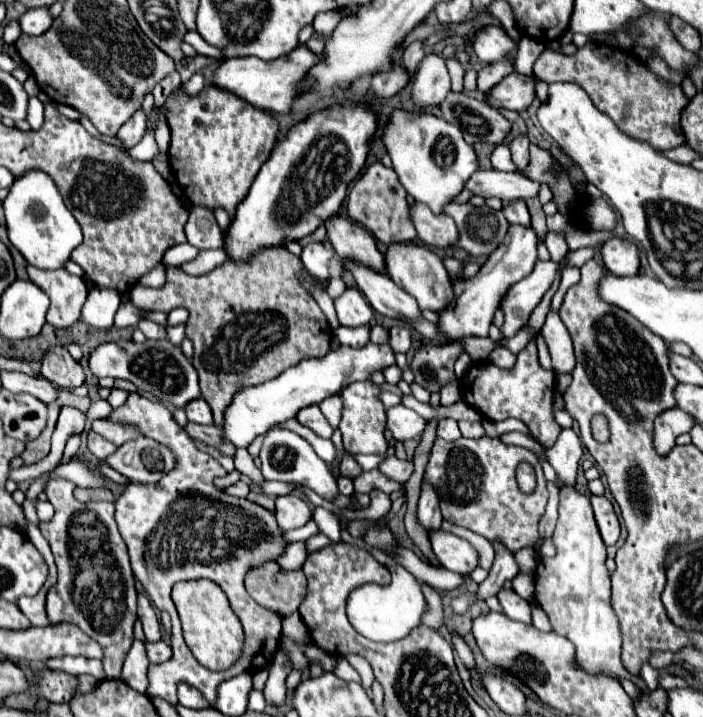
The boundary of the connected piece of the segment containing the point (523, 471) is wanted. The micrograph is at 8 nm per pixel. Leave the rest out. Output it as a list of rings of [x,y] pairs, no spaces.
[[[522,463],[516,471],[516,477],[518,477],[518,485],[522,491],[530,493],[536,485],[536,477],[534,477],[534,469],[528,465],[528,463]]]

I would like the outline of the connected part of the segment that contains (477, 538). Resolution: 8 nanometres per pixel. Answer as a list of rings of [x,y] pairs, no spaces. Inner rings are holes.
[[[442,523],[442,529],[446,531],[454,531],[456,535],[466,539],[478,552],[479,554],[479,566],[490,570],[495,559],[495,551],[491,543],[484,537],[472,532],[471,530],[465,529],[454,523]]]

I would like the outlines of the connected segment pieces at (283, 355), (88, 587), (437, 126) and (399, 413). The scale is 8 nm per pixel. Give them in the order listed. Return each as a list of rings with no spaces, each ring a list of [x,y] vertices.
[[[286,247],[262,249],[248,263],[224,261],[216,269],[206,275],[188,275],[180,267],[166,267],[166,283],[158,289],[148,287],[132,287],[132,303],[146,311],[162,311],[170,313],[176,307],[188,309],[190,317],[186,323],[186,337],[194,343],[194,359],[192,365],[200,377],[200,391],[206,403],[214,413],[214,423],[222,425],[222,413],[226,405],[232,401],[232,395],[242,385],[260,385],[278,373],[286,371],[292,365],[298,365],[304,359],[322,357],[328,353],[328,345],[332,339],[332,329],[318,307],[316,299],[310,291],[306,291],[298,279],[304,265],[300,257],[292,255]]]
[[[56,479],[46,487],[48,501],[54,505],[54,517],[40,521],[40,533],[50,543],[58,567],[58,583],[46,595],[46,615],[50,623],[74,623],[86,635],[100,643],[106,679],[118,679],[124,657],[134,641],[136,589],[116,521],[114,503],[80,503],[74,499],[72,481]]]
[[[396,109],[384,125],[382,143],[392,157],[394,171],[404,189],[414,197],[414,201],[428,205],[434,213],[440,213],[442,205],[450,203],[478,169],[478,157],[464,141],[462,131],[432,113]]]
[[[396,405],[394,409],[386,411],[388,421],[386,427],[392,431],[392,435],[398,441],[406,441],[406,439],[414,439],[416,435],[422,435],[424,427],[426,427],[426,419],[420,417],[416,411]]]

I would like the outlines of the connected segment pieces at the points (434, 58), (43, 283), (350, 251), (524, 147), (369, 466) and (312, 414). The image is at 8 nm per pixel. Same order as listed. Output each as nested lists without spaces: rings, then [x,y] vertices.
[[[428,51],[412,81],[414,101],[420,107],[434,107],[438,105],[438,101],[442,101],[442,97],[446,97],[448,91],[450,91],[450,77],[444,57],[434,51]]]
[[[28,267],[28,275],[30,281],[50,297],[46,321],[52,327],[66,329],[80,319],[80,309],[88,295],[88,287],[82,277],[70,275],[66,269],[44,271],[34,267]]]
[[[332,217],[330,221],[326,221],[326,229],[334,251],[342,259],[358,261],[378,273],[386,273],[384,255],[378,251],[374,237],[366,229],[350,219],[340,217]]]
[[[518,135],[510,141],[510,151],[512,151],[512,161],[516,163],[518,171],[522,171],[528,165],[528,147],[530,147],[530,139],[528,135]]]
[[[355,454],[353,457],[355,457],[363,471],[369,471],[378,468],[378,465],[380,465],[382,461],[382,457],[378,455]]]
[[[310,405],[310,407],[306,407],[306,409],[300,409],[298,415],[296,415],[296,419],[298,419],[304,427],[312,429],[316,435],[320,435],[320,437],[324,437],[324,439],[330,439],[332,431],[334,431],[334,429],[330,427],[330,423],[326,421],[326,417],[324,417],[324,413],[320,411],[318,405]]]

